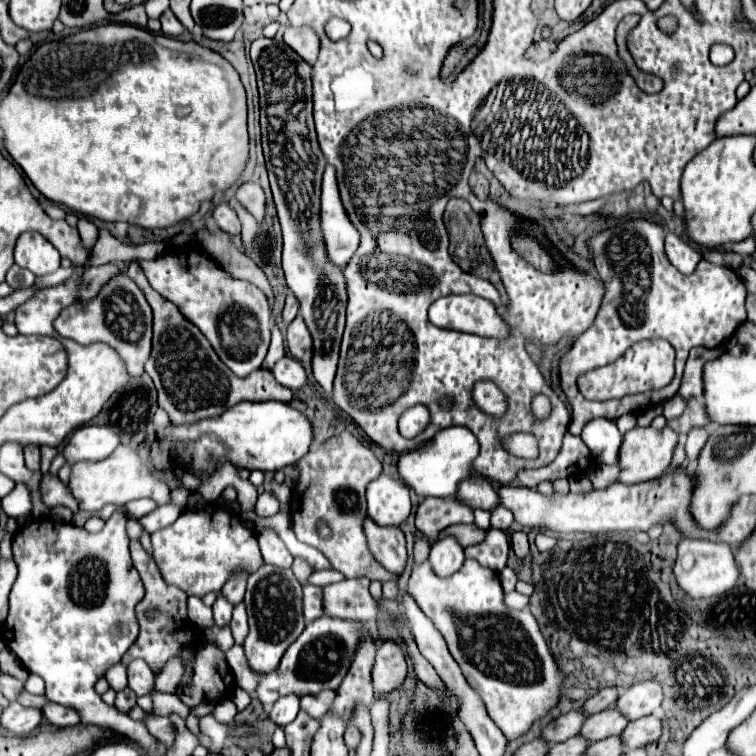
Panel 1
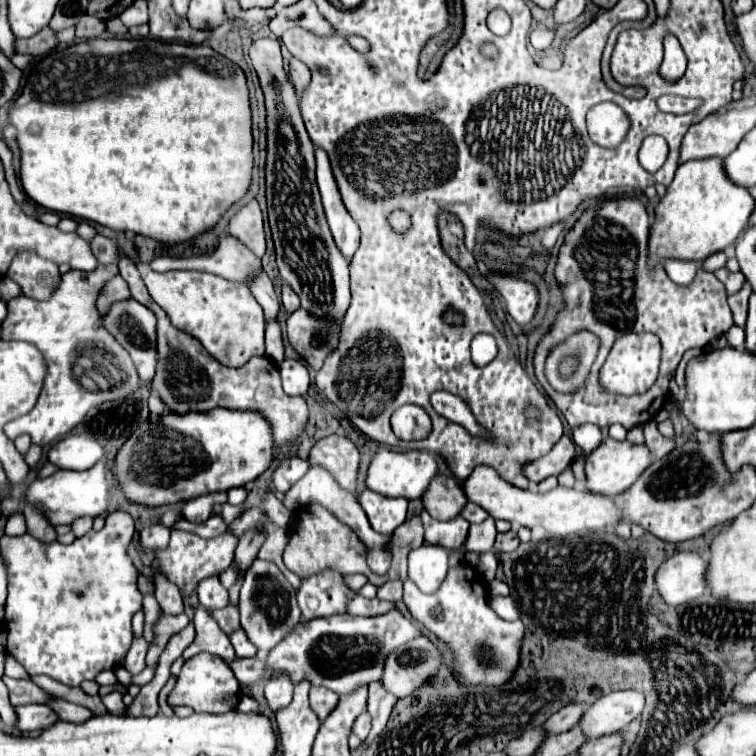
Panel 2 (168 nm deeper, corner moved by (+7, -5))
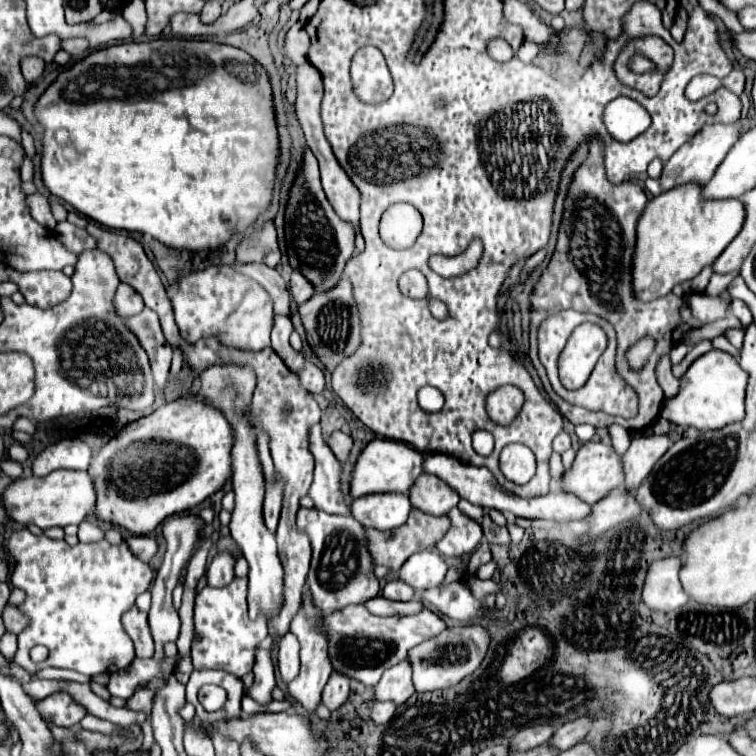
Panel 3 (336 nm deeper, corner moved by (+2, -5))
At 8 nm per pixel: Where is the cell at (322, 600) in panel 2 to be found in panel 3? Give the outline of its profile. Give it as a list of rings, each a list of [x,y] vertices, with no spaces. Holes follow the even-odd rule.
[[[300,509],[298,527],[306,531],[312,541],[312,565],[306,583],[320,611],[332,613],[352,603],[366,603],[378,595],[380,584],[374,575],[374,561],[366,545],[366,533],[352,515],[330,515],[318,509]]]

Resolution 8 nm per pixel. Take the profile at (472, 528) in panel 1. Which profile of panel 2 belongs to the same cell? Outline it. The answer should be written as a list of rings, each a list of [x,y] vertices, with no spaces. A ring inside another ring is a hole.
[[[489,517],[479,525],[471,525],[469,527],[469,535],[465,539],[465,551],[475,551],[475,553],[485,553],[493,549],[495,543],[495,519]]]

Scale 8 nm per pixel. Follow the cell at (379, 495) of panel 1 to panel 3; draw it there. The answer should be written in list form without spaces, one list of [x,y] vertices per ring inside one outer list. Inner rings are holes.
[[[374,493],[358,497],[350,505],[352,517],[364,527],[390,531],[402,527],[410,513],[410,499],[404,493]]]

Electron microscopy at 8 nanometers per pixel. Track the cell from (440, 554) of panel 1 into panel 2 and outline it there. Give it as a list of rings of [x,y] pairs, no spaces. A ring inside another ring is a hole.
[[[423,543],[419,549],[409,553],[409,579],[423,593],[433,593],[439,589],[449,569],[449,551],[439,545]]]

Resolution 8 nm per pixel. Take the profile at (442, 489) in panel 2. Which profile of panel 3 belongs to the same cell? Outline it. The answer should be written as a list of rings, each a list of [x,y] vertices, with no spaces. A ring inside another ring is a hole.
[[[422,473],[422,477],[414,481],[414,489],[410,489],[408,497],[414,509],[426,511],[430,515],[446,515],[460,501],[454,489],[450,489],[442,479],[428,473]]]

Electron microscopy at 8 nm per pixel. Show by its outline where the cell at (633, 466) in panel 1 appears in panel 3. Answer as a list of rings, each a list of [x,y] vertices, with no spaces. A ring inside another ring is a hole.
[[[590,441],[578,449],[572,467],[564,471],[560,479],[560,489],[566,493],[574,493],[576,497],[580,497],[580,501],[586,501],[588,505],[594,505],[602,497],[606,497],[614,487],[620,487],[622,483],[624,483],[622,463],[620,457],[614,453],[614,449],[610,445]]]

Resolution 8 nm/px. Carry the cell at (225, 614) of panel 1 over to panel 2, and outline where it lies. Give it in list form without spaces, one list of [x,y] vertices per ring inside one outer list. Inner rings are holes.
[[[207,577],[201,581],[199,589],[197,589],[197,595],[199,595],[199,603],[213,611],[213,609],[223,609],[227,607],[229,603],[229,595],[227,595],[227,589],[219,583],[217,577]]]

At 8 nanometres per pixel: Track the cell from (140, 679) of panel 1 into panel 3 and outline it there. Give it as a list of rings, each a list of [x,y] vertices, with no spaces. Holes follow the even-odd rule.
[[[134,605],[134,609],[130,609],[130,613],[126,613],[126,617],[122,617],[122,625],[134,641],[136,655],[138,657],[152,657],[154,655],[154,639],[152,639],[150,627],[148,627],[148,613],[140,611]]]

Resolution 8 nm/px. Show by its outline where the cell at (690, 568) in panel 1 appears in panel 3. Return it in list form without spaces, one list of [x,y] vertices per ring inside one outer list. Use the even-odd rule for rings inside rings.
[[[680,557],[658,559],[650,565],[646,573],[646,585],[642,589],[642,603],[652,611],[670,613],[686,605],[688,595],[682,589],[678,571],[682,567]]]

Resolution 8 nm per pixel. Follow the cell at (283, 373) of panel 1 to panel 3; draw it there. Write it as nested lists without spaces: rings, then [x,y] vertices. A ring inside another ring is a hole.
[[[306,363],[304,369],[298,373],[302,385],[310,391],[310,393],[324,393],[326,389],[326,377],[322,373],[322,369],[318,369],[314,363]]]

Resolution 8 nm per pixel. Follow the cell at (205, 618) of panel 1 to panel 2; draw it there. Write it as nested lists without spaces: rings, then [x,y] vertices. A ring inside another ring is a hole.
[[[197,653],[189,661],[185,661],[185,665],[177,677],[177,685],[167,697],[167,703],[171,707],[187,705],[195,713],[227,713],[237,707],[239,699],[241,699],[241,687],[239,687],[239,681],[235,679],[231,667],[217,655]]]

